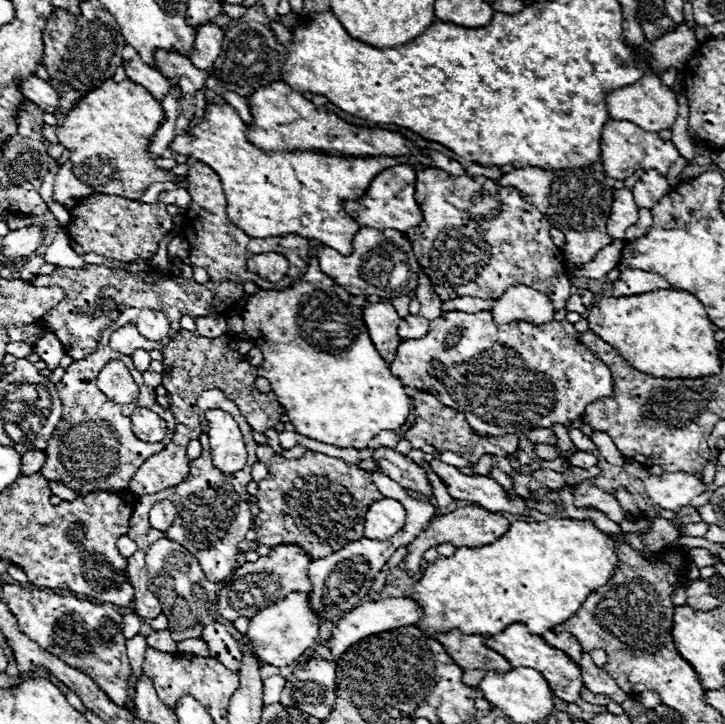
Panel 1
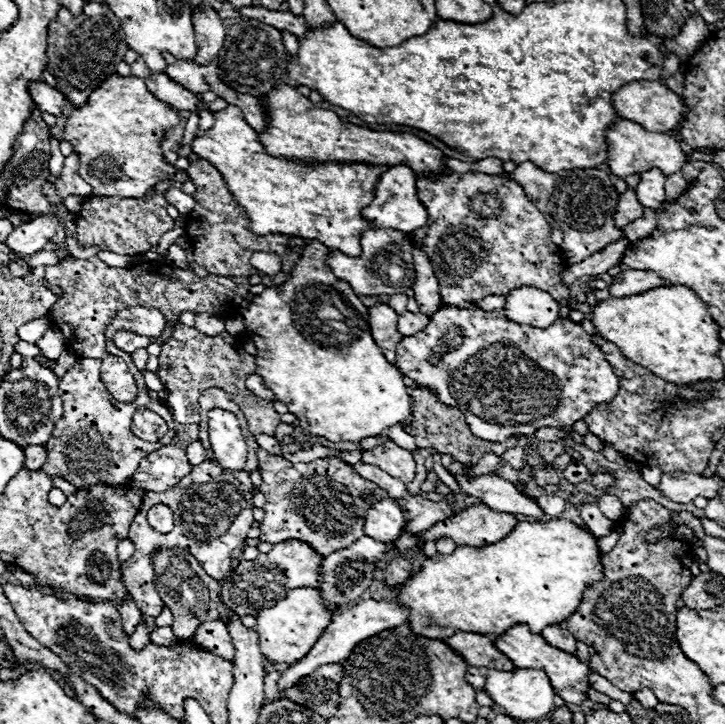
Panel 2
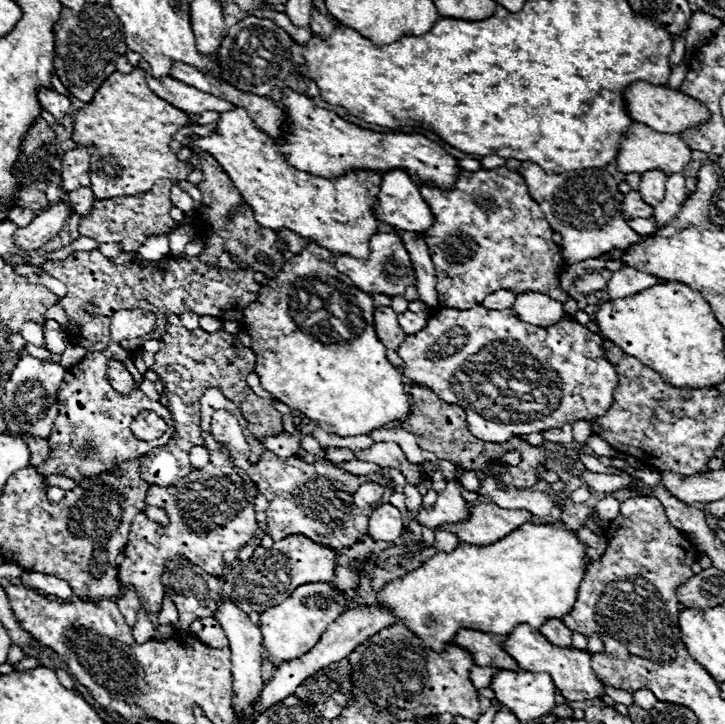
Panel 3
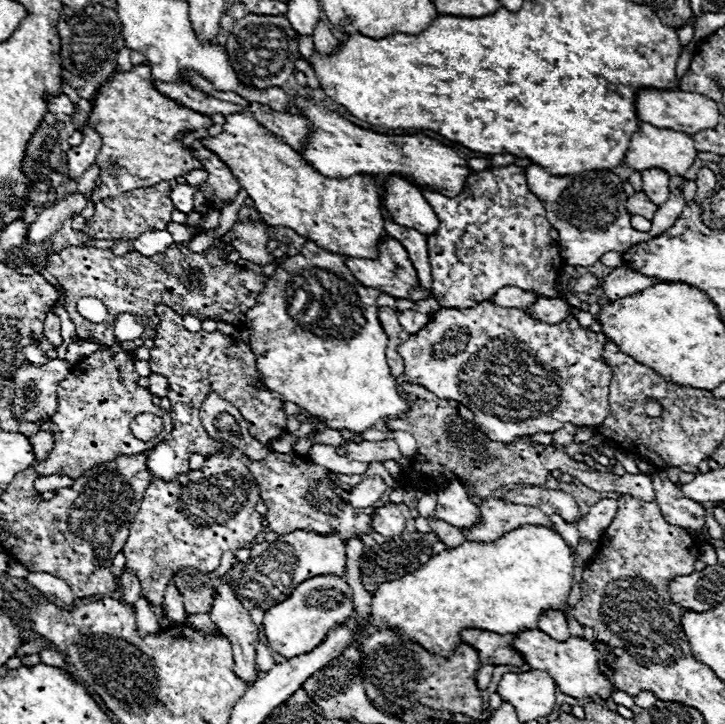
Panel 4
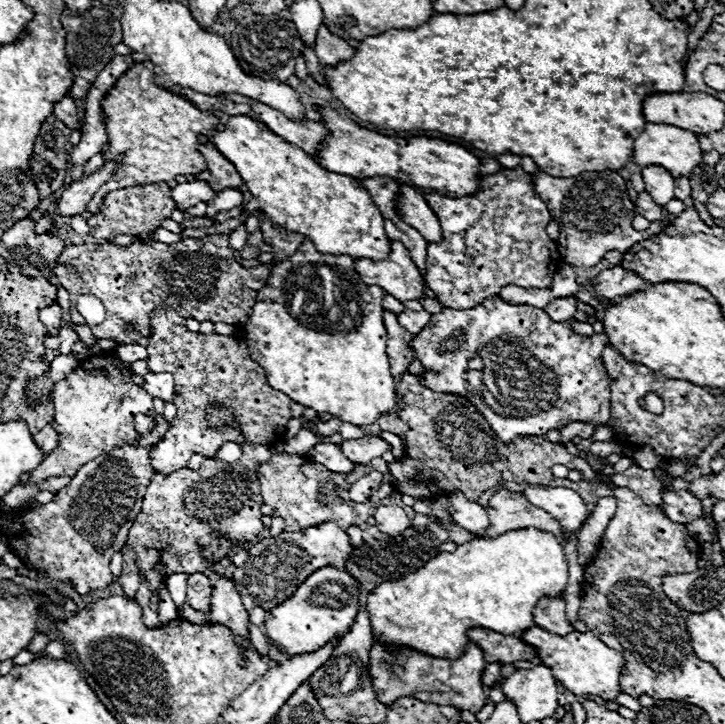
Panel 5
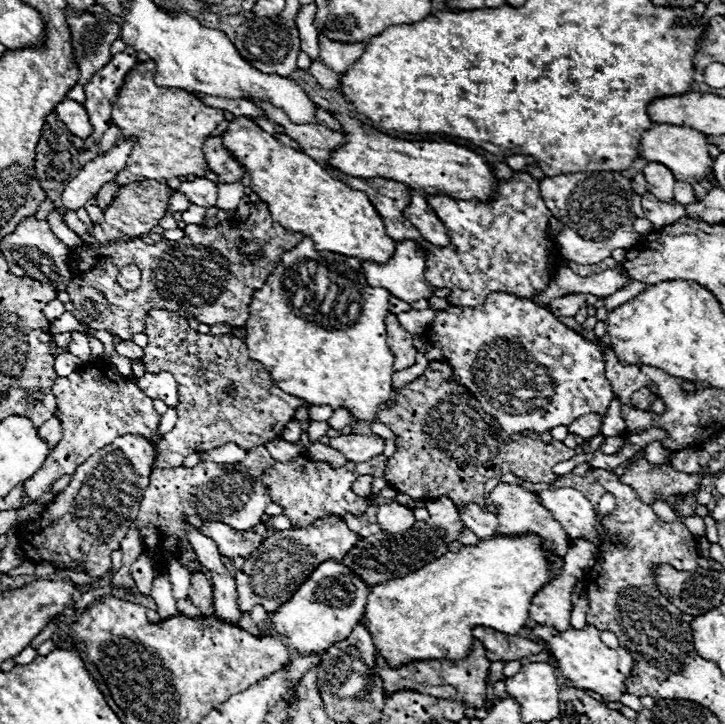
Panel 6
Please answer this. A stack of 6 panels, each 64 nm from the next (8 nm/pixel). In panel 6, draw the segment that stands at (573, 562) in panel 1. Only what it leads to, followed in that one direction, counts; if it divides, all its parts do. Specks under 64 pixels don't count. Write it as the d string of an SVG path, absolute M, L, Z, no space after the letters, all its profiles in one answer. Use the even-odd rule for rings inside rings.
M494 536L490 540L480 540L476 546L462 546L460 552L446 552L442 558L426 564L424 568L382 584L372 586L362 622L370 630L374 644L382 656L388 658L392 666L404 666L416 660L462 660L470 654L472 630L476 626L490 626L502 634L516 636L520 628L528 622L528 606L532 596L562 570L562 558L552 556L540 548L536 536ZM546 558L556 558L554 570L548 568Z

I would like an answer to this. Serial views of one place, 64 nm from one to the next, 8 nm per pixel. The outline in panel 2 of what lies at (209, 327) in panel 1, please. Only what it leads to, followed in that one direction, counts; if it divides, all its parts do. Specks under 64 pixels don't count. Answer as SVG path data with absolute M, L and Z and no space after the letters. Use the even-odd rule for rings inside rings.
M198 314L196 328L206 336L216 336L216 334L224 332L224 322L216 316L210 316L210 314Z

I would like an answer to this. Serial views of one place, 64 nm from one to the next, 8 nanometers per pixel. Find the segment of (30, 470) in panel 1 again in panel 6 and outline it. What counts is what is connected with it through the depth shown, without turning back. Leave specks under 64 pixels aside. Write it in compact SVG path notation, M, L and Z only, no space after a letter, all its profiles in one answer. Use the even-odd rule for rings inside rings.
M54 414L46 424L42 424L42 428L38 428L40 438L44 438L50 446L54 446L60 438L62 438L62 420L58 418L58 414Z

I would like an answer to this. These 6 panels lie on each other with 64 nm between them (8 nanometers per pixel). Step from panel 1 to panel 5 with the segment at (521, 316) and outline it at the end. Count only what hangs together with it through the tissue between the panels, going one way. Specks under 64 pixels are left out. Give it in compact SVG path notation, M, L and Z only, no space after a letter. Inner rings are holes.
M572 296L572 298L558 298L558 300L554 300L554 302L550 302L546 306L546 314L554 322L564 322L564 320L574 318L576 304L578 304L578 298L576 296Z

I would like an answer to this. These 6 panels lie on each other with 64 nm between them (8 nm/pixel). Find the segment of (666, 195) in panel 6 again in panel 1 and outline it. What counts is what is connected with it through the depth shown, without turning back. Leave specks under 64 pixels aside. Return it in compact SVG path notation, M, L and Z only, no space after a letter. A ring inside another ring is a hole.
M648 170L642 174L642 178L632 188L634 202L640 208L652 208L662 196L668 194L668 182L666 176L658 174L656 170Z

